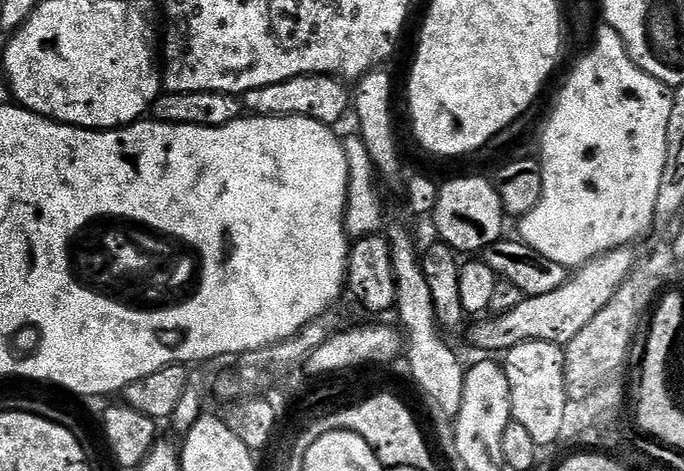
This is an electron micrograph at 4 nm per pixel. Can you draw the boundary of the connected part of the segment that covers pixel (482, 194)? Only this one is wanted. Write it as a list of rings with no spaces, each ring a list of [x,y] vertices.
[[[456,176],[443,181],[438,194],[438,206],[430,217],[436,223],[436,232],[441,241],[450,245],[457,254],[480,254],[484,249],[497,244],[505,235],[506,217],[498,198],[498,190],[491,179],[484,176]]]

